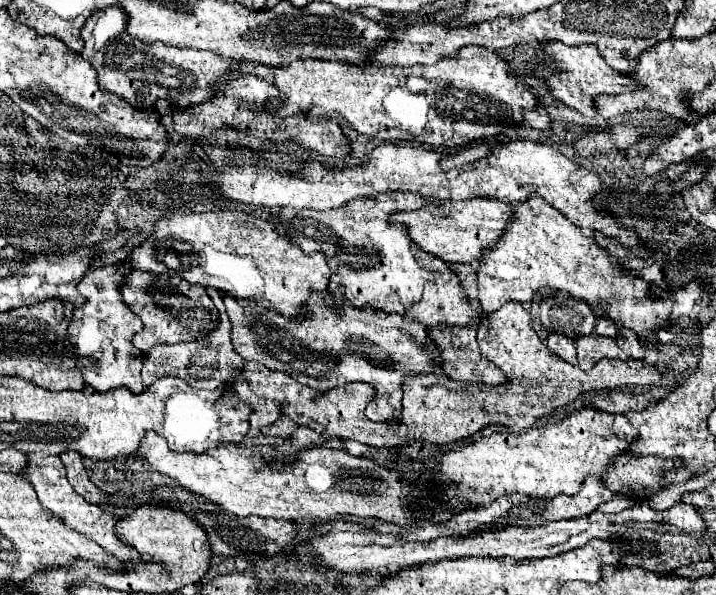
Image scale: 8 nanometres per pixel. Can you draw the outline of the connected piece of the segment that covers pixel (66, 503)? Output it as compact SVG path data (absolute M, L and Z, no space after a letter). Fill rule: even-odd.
M35 453L35 471L33 473L23 473L23 479L27 477L27 481L33 485L39 503L49 509L55 517L59 517L63 521L63 525L67 525L69 529L75 529L77 533L83 533L87 539L95 541L97 545L101 545L107 553L111 553L113 557L117 557L119 561L135 561L139 559L139 553L135 553L135 549L125 547L123 543L117 541L115 533L113 533L113 525L117 521L115 515L101 511L97 505L87 503L83 497L79 497L75 493L75 489L69 485L67 477L65 477L65 465L61 463L61 459L57 455L47 455L47 453Z

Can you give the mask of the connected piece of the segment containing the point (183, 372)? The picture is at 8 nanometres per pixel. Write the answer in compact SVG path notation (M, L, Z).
M207 289L209 297L215 301L217 309L223 309L223 314L219 314L219 325L213 333L189 341L189 343L177 343L177 345L159 345L147 351L145 361L143 361L143 383L151 385L155 379L171 375L187 381L189 385L197 385L203 389L217 389L223 383L231 381L235 377L235 369L243 365L243 359L239 361L239 355L233 349L231 341L232 325L223 305L223 295L217 289Z

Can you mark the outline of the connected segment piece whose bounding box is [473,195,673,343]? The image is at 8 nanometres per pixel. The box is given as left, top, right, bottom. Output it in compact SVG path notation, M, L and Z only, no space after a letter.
M531 195L527 201L513 203L511 205L511 221L505 227L505 233L495 241L493 247L481 251L481 259L473 265L477 273L477 287L479 287L479 301L485 313L493 313L499 307L503 307L507 301L531 301L531 293L541 287L553 287L553 289L565 289L575 299L583 299L593 309L599 309L607 313L615 323L629 327L637 333L637 337L645 343L653 343L655 337L647 337L649 333L655 333L659 327L663 327L669 321L669 313L673 309L673 301L655 301L649 293L651 283L645 283L641 279L623 279L619 275L621 265L607 255L605 249L601 249L589 235L585 235L579 227L575 227L567 217L563 217L557 209L547 205L541 197Z

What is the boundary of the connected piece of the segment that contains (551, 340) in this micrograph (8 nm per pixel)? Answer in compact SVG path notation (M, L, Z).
M551 333L547 337L547 347L557 353L561 359L565 359L571 365L577 365L577 353L575 353L575 343L569 337L563 337L559 333Z

